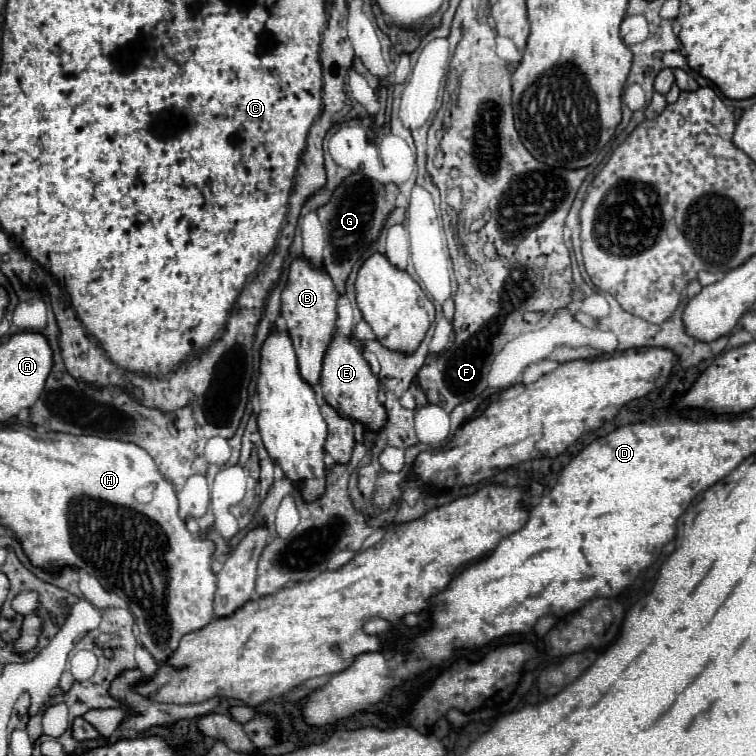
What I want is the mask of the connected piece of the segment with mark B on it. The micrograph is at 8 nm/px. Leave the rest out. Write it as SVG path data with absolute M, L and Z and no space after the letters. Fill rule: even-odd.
M297 257L291 263L289 279L281 293L281 315L287 321L287 331L295 345L301 377L311 385L319 381L325 351L329 347L331 337L335 335L335 319L337 319L335 299L337 299L337 289L323 267L313 265L305 257Z

